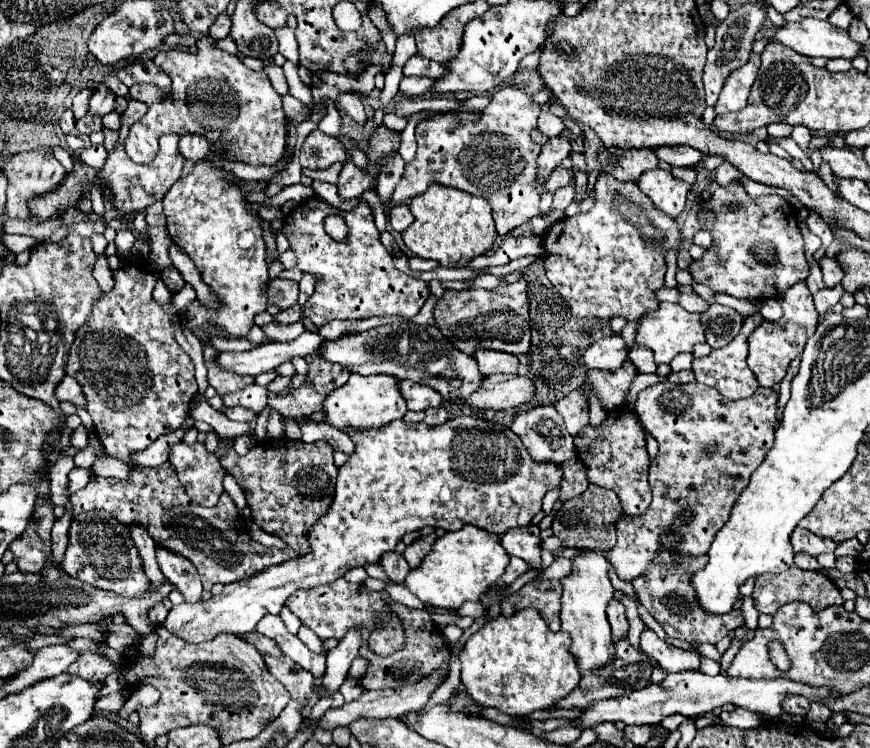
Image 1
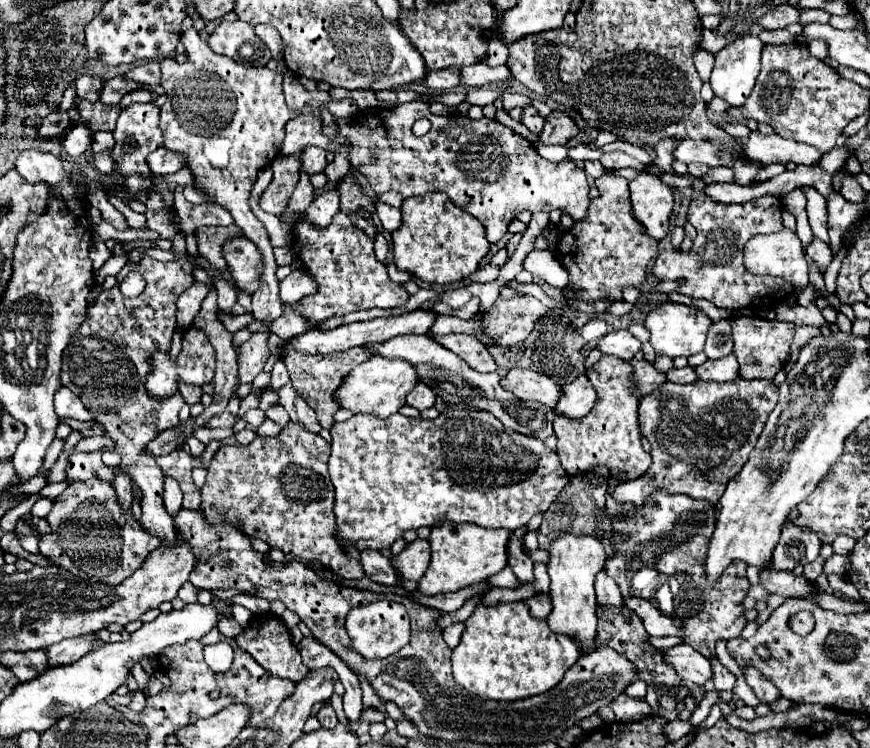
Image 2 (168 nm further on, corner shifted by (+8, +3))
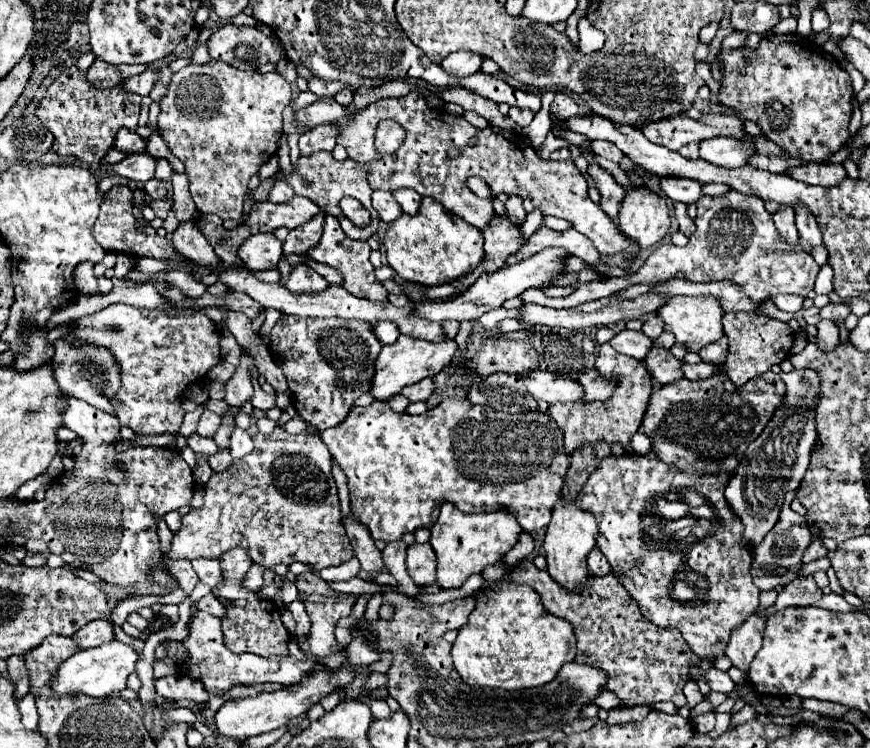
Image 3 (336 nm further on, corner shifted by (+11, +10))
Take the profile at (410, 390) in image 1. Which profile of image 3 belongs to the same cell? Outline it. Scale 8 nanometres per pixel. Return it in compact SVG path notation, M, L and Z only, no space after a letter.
M424 379L424 381L418 381L416 385L408 385L402 389L402 395L408 399L408 401L426 401L434 391L434 383L432 379Z

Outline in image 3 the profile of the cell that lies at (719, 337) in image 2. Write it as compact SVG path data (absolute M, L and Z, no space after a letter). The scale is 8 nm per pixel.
M722 337L720 341L716 343L710 343L706 347L702 347L698 351L698 355L702 357L704 363L712 363L712 365L722 365L724 363L724 357L726 357L726 351L728 351L728 339Z

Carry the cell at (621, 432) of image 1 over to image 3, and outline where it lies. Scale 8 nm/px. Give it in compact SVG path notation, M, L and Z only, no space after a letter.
M608 343L598 347L598 359L596 359L596 369L604 377L618 377L616 391L612 399L608 401L580 401L580 403L554 403L550 405L550 413L554 421L560 425L564 431L564 445L566 453L576 451L580 445L586 443L596 443L600 439L608 443L622 443L622 447L632 453L630 449L630 437L638 431L640 421L644 417L644 409L648 405L648 397L652 395L652 385L650 385L650 375L642 367L638 359L632 359L628 355L616 353Z

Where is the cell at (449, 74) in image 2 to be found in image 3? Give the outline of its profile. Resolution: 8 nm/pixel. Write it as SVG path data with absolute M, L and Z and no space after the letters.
M456 51L452 55L448 55L444 61L442 61L442 67L456 75L456 77L466 77L466 75L472 75L476 71L480 71L482 67L482 61L484 57L480 53L468 53L468 51Z

